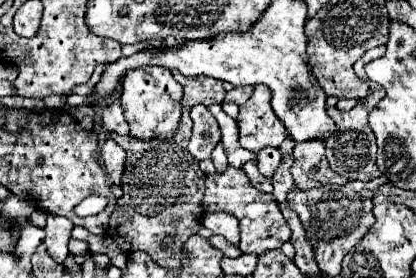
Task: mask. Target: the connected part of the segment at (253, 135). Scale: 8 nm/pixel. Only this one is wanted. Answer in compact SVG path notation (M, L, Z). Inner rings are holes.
M257 85L251 99L239 107L239 141L245 149L255 153L263 147L279 147L287 137L287 129L273 113L269 99L269 89Z

